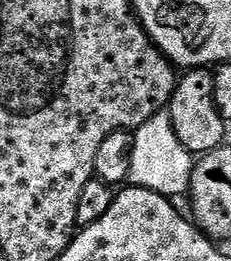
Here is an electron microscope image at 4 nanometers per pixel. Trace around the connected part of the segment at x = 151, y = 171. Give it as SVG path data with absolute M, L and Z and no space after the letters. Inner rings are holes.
M168 111L152 116L142 128L133 132L133 153L128 183L135 188L146 188L160 196L170 198L184 197L193 180L194 153L185 149L175 134Z

